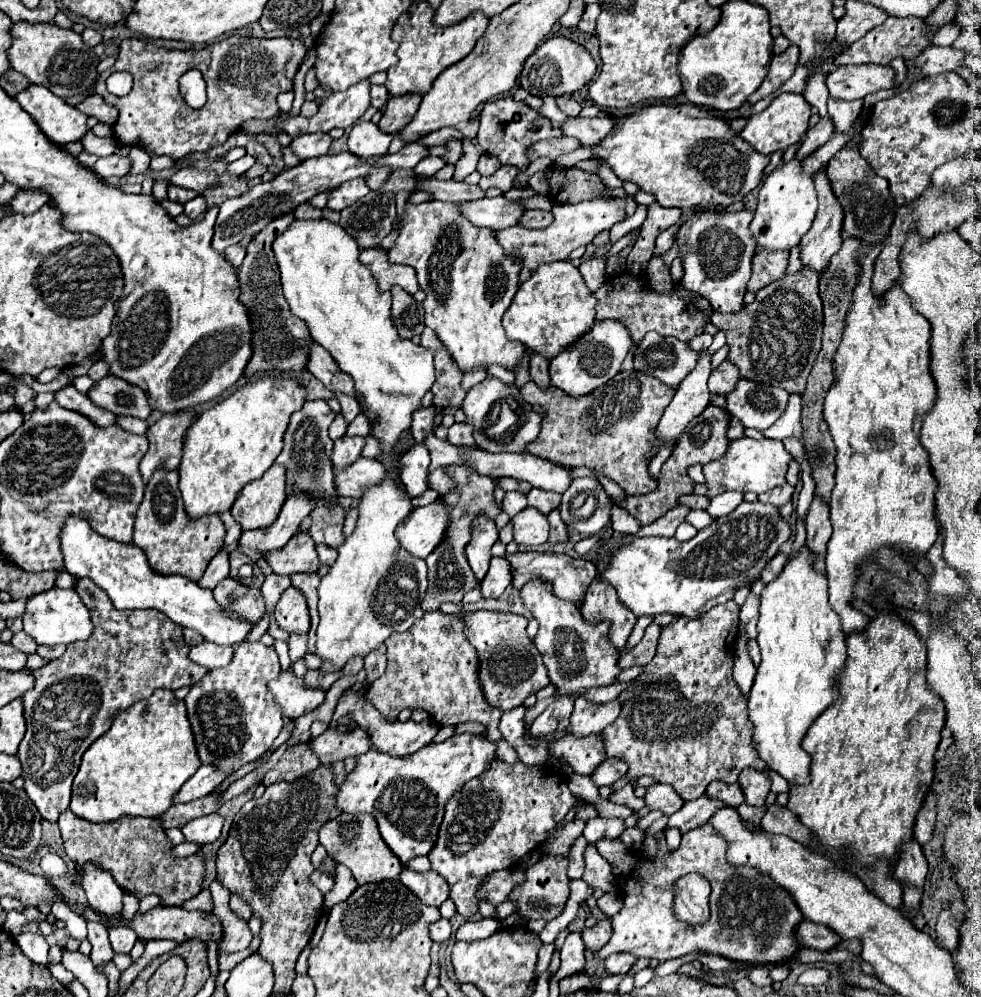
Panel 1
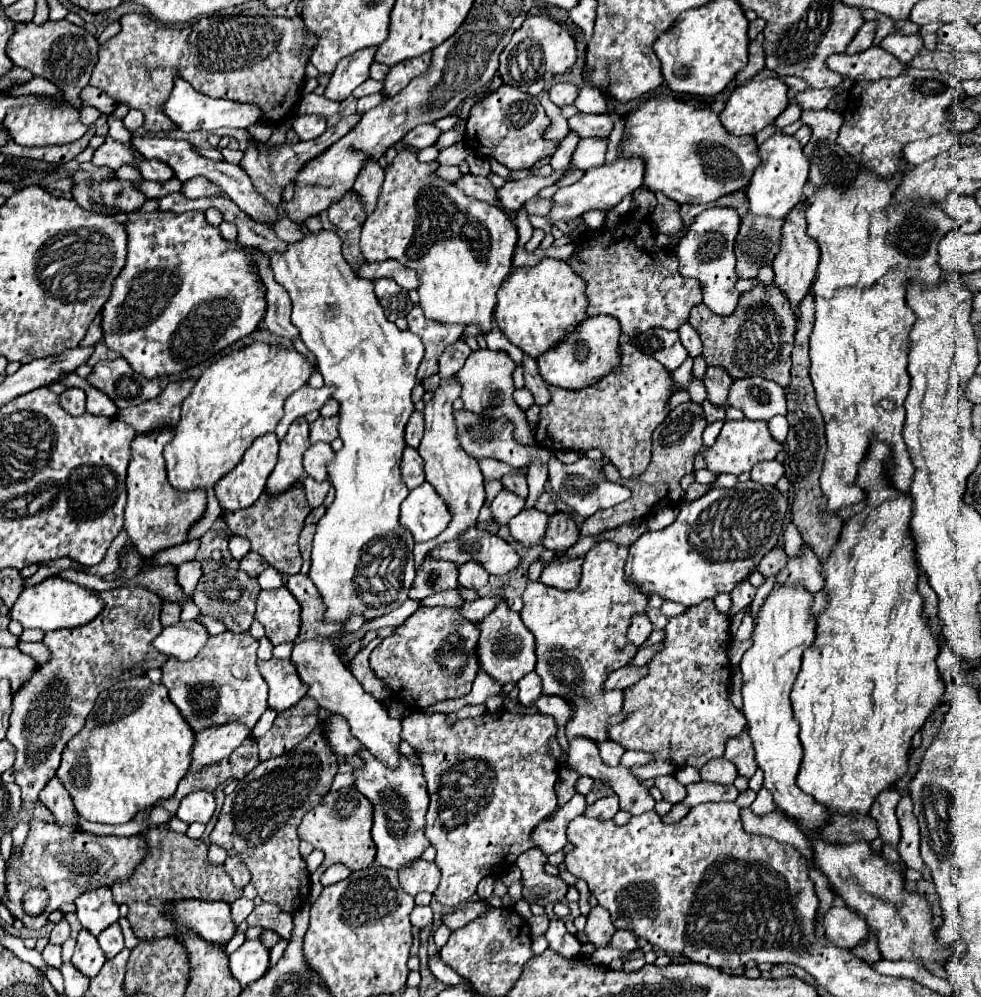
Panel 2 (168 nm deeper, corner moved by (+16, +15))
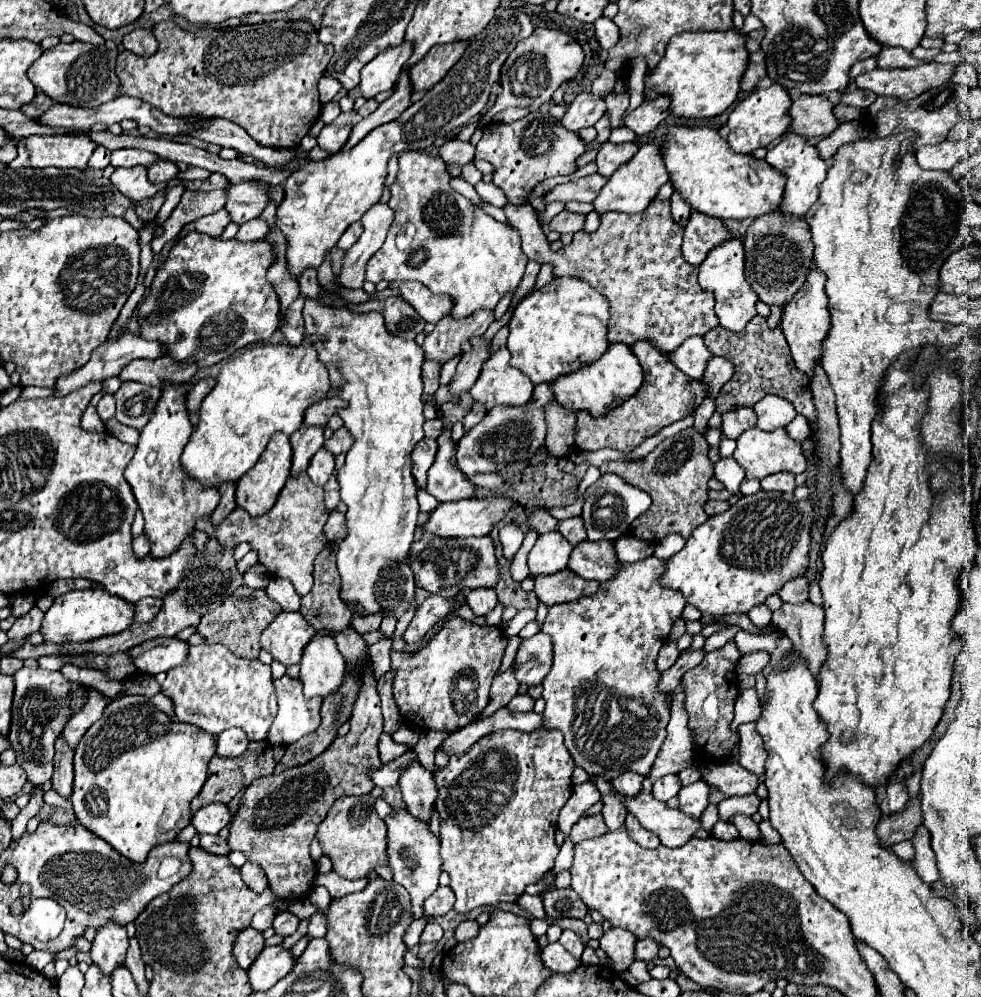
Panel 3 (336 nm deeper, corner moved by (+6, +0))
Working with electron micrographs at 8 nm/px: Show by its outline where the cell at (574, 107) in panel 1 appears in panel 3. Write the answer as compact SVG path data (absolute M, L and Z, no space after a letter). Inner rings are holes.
M578 94L574 102L568 106L562 118L562 126L572 132L578 132L584 126L594 126L604 116L604 112L606 112L604 98L592 94Z

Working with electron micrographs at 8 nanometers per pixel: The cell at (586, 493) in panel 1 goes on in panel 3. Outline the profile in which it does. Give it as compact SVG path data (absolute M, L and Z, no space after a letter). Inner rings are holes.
M602 474L596 484L592 484L584 492L584 508L582 508L582 520L588 532L590 540L614 540L622 536L632 520L636 520L640 514L644 514L650 508L650 496L642 492L640 488L634 488L626 480L622 480L616 474ZM610 496L616 496L616 502L610 500ZM612 502L612 504L608 504Z

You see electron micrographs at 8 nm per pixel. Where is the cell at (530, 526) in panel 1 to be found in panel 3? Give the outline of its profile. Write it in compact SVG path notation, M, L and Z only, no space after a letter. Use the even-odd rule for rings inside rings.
M560 532L540 534L534 548L528 554L528 568L532 576L554 574L566 568L572 546L568 540L562 540Z

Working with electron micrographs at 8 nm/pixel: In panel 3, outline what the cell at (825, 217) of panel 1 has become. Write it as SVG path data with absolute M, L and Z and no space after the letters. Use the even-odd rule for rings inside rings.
M810 268L806 274L806 282L804 286L794 294L792 302L786 304L784 314L782 314L782 332L790 344L790 352L792 358L796 362L796 366L806 372L808 376L812 376L812 368L814 364L822 358L822 340L826 338L828 326L830 326L830 314L826 308L826 294L824 294L824 282L826 278L822 276L822 272L818 272L816 268Z

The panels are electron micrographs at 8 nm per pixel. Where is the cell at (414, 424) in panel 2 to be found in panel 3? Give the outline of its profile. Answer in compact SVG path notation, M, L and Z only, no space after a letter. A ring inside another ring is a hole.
M422 438L416 444L416 448L412 452L412 460L414 460L412 474L414 474L418 486L426 486L426 472L430 470L432 462L434 462L436 450L438 450L438 444L434 438Z

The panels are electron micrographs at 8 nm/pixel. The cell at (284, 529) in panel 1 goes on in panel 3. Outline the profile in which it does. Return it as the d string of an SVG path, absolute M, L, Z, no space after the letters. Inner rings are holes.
M300 426L292 436L290 436L290 444L292 444L292 476L298 476L302 472L306 472L310 458L322 448L324 436L322 436L322 428L320 426Z

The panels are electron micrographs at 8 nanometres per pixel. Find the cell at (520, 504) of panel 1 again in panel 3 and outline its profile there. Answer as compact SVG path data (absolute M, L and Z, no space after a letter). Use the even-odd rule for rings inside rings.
M508 522L500 528L500 542L504 546L504 556L506 558L514 558L514 554L518 552L522 540L524 540L524 532L520 530L518 524Z

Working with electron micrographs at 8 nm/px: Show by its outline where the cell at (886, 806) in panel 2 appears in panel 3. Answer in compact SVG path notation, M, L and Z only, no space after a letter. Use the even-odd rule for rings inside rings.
M888 782L886 784L886 796L880 802L880 810L886 816L898 814L906 808L906 802L908 802L908 792L904 788L904 782Z

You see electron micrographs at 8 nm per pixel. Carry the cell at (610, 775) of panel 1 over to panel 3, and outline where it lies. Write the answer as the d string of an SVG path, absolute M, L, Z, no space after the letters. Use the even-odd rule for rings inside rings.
M624 772L622 776L618 776L618 778L612 780L612 786L614 786L618 792L626 794L626 796L634 796L634 794L640 792L642 780L644 780L644 776L638 776L638 774L634 774L634 772Z

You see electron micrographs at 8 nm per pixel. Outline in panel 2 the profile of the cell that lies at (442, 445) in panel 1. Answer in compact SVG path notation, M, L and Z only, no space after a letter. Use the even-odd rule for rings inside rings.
M482 459L480 461L480 469L484 473L486 479L494 479L494 477L504 477L510 473L517 471L516 468L500 463L500 461L492 461L492 459Z

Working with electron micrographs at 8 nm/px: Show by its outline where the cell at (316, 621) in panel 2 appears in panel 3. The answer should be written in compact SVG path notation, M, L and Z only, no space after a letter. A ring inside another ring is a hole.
M348 626L342 632L318 630L318 634L332 634L340 654L344 656L350 672L358 674L360 692L354 702L350 716L350 732L346 736L334 738L330 748L306 762L304 766L290 768L282 774L272 774L254 780L238 804L238 816L230 828L228 844L230 850L238 850L246 860L262 866L268 878L268 886L278 896L278 900L304 900L314 888L316 862L310 858L310 842L314 838L316 826L324 820L330 806L342 796L368 794L374 784L368 776L370 768L380 768L378 758L378 738L382 734L382 714L380 698L376 692L376 680L372 676L372 662L368 654L368 644L364 638Z

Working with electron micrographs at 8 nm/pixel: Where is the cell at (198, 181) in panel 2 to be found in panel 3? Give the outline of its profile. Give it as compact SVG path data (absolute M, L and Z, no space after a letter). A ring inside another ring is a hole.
M248 182L228 184L224 192L226 192L224 208L226 212L230 212L230 220L236 224L244 224L246 220L258 218L258 214L270 202L270 196L266 190Z

